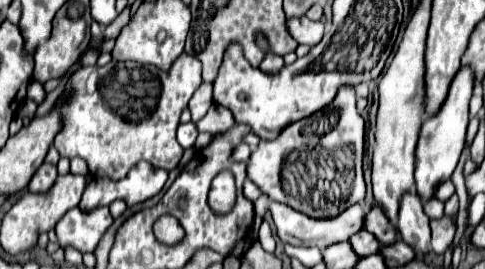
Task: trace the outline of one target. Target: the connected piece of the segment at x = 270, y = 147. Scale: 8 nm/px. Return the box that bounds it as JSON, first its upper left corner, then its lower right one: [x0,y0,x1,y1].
[247,87,365,217]

